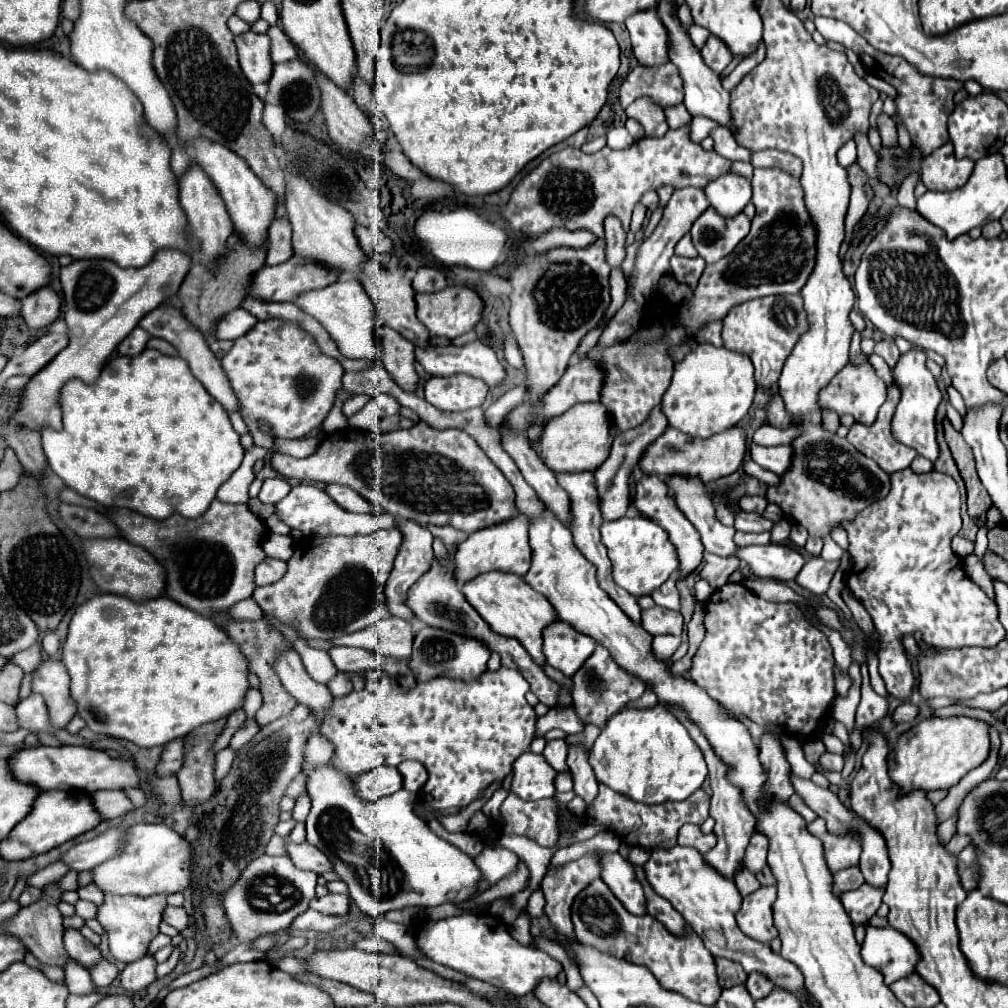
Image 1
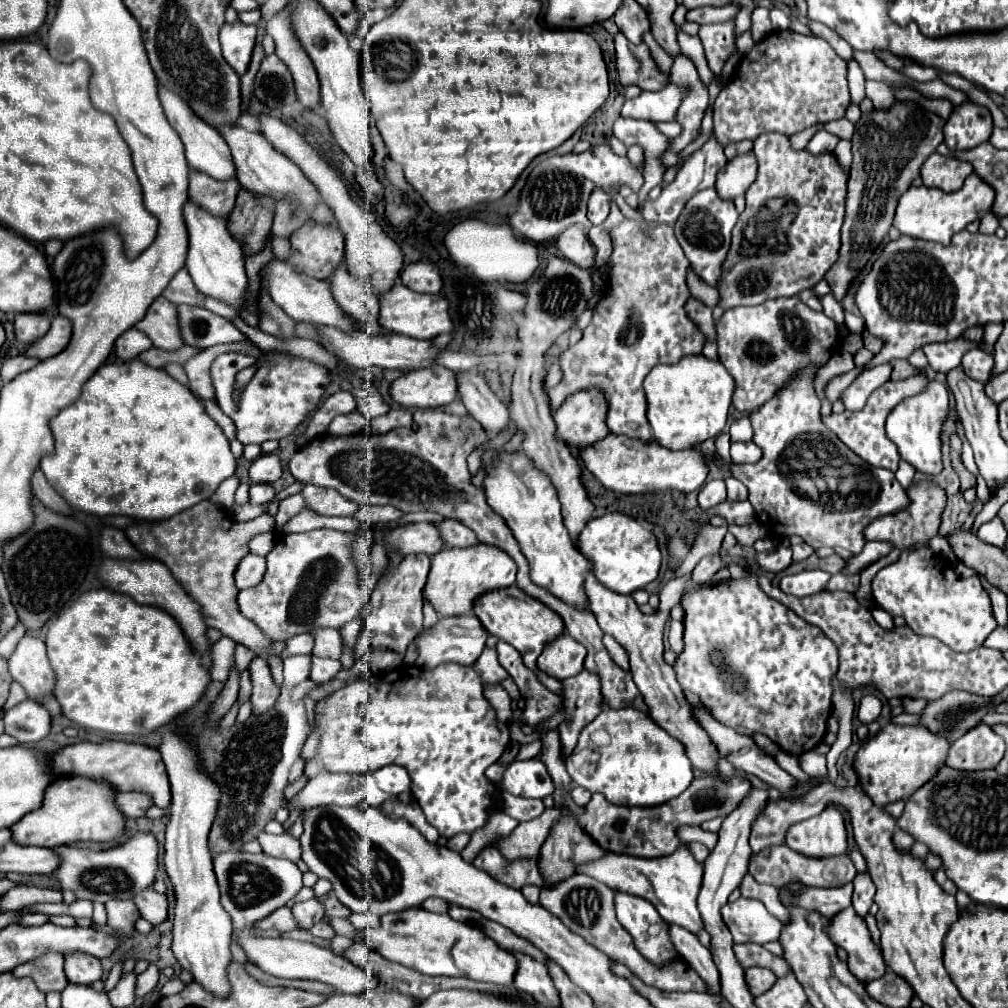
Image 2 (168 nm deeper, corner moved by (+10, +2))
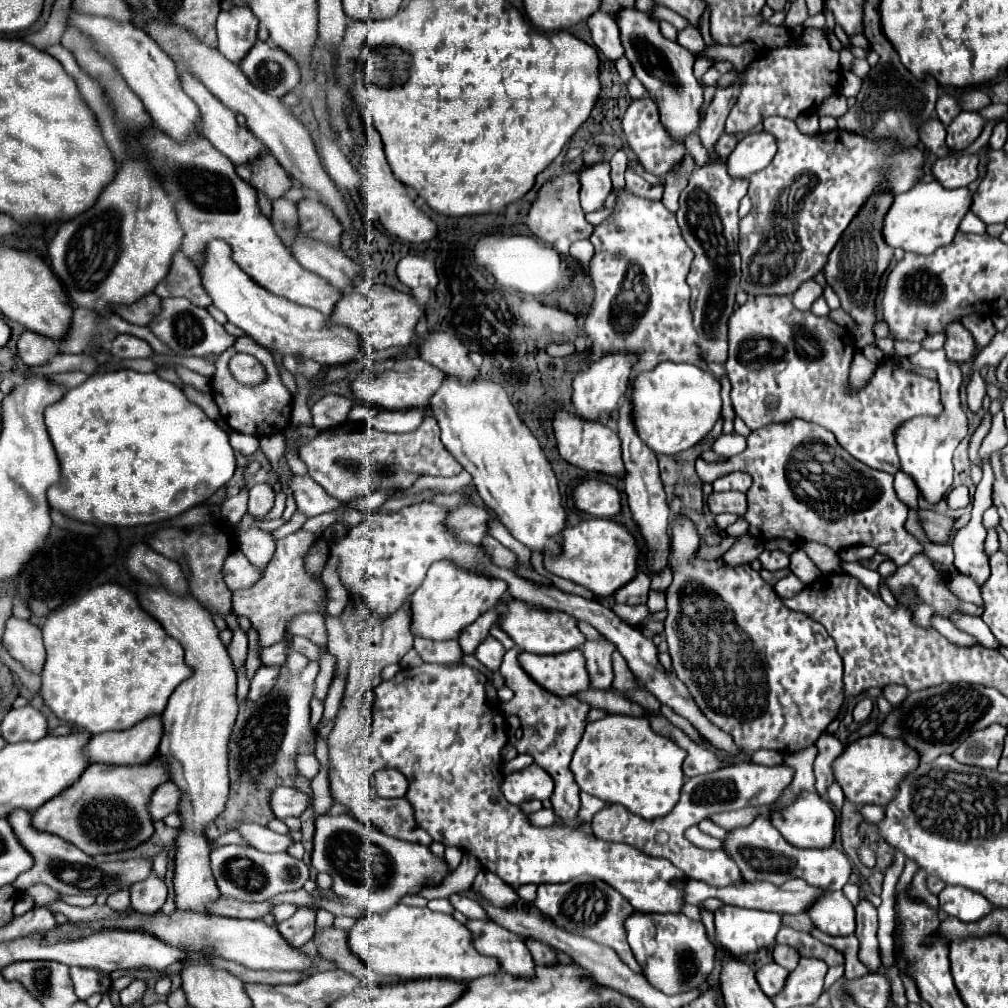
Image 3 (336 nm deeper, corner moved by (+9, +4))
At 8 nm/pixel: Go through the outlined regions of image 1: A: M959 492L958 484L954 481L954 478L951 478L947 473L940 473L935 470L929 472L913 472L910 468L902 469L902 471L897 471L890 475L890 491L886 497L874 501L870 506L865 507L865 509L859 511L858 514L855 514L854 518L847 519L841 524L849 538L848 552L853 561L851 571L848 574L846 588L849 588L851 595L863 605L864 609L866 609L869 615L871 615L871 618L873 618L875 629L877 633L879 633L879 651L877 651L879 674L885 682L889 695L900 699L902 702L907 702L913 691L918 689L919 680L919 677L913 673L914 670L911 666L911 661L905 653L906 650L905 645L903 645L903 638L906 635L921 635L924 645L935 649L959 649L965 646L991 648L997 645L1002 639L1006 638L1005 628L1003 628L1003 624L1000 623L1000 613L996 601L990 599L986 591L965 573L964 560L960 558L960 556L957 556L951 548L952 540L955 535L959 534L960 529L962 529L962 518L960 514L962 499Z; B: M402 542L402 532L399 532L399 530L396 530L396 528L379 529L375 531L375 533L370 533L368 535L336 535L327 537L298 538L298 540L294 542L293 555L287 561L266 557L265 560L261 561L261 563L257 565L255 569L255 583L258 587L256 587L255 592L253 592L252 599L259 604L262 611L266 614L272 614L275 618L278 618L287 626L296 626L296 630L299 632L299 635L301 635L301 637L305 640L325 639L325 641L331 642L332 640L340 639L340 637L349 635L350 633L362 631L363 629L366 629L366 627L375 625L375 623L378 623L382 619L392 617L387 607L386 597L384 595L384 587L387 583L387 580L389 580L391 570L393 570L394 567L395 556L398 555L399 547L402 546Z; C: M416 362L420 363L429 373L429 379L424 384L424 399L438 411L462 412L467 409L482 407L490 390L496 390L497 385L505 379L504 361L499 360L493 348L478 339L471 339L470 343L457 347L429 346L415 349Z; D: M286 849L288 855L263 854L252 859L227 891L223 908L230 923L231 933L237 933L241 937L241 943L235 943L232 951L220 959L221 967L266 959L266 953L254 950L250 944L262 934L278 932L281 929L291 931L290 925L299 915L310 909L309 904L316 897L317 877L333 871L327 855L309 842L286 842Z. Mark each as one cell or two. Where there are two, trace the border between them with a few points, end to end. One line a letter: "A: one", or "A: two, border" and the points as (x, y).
A: one
B: two, border (286, 561), (286, 571), (280, 578), (269, 584), (258, 586)
C: two, border (430, 376), (444, 376), (456, 373), (470, 374), (480, 378), (492, 389)
D: two, border (287, 856), (297, 867), (314, 871), (318, 875)

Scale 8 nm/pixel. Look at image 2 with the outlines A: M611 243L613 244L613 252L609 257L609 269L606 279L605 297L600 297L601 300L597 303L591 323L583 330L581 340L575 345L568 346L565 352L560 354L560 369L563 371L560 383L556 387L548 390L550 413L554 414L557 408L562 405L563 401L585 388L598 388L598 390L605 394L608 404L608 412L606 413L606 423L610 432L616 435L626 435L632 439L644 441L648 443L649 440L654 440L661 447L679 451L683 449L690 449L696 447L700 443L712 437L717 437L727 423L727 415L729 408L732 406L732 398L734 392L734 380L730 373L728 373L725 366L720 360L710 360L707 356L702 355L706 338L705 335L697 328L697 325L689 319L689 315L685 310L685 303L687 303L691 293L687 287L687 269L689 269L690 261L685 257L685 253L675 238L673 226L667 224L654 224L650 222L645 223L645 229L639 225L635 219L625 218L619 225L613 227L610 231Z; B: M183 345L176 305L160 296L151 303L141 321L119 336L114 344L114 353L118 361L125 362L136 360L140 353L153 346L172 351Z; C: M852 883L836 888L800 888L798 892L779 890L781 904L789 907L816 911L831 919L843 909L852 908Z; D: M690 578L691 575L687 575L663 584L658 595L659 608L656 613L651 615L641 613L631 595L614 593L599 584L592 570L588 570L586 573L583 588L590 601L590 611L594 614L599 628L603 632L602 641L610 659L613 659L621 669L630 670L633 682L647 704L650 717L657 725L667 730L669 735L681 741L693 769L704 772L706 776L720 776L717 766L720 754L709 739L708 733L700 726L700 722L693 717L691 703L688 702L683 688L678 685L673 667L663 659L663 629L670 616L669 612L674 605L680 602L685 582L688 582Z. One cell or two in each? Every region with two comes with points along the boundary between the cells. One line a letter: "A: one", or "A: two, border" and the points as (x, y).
A: two, border (701, 354), (692, 353), (673, 363), (659, 363), (644, 377), (645, 416), (652, 439)
B: two, border (133, 328), (139, 329), (154, 345)
C: one
D: two, border (603, 634), (608, 633), (611, 635), (626, 651), (630, 669)

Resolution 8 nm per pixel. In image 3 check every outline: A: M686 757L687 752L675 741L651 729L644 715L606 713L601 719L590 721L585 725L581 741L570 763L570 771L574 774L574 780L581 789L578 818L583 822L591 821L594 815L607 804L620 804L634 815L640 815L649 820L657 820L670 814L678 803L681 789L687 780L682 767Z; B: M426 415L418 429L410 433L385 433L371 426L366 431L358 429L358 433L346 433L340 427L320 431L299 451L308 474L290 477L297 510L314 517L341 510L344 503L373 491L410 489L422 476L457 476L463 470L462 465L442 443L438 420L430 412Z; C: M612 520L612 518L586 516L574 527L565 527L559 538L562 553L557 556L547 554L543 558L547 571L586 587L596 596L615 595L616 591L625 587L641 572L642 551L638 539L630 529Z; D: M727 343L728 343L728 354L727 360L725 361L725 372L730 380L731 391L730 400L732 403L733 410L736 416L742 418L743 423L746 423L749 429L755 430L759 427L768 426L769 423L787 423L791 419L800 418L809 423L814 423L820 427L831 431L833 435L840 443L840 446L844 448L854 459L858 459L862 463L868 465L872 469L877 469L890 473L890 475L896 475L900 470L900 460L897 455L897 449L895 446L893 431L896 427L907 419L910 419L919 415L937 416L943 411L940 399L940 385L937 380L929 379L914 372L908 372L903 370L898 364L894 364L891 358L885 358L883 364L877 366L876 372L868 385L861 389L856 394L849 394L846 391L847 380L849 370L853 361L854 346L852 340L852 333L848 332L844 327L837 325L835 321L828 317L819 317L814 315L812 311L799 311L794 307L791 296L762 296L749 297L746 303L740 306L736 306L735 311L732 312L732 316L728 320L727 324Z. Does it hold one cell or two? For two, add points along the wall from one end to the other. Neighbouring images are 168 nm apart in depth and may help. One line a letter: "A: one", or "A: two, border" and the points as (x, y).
A: two, border (581, 791), (592, 794), (607, 803)
B: two, border (308, 474), (332, 496), (343, 503)
C: one
D: one

